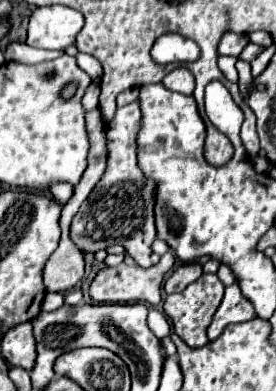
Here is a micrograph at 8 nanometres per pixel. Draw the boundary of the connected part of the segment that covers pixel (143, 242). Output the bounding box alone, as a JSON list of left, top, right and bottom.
[70,103,160,269]

